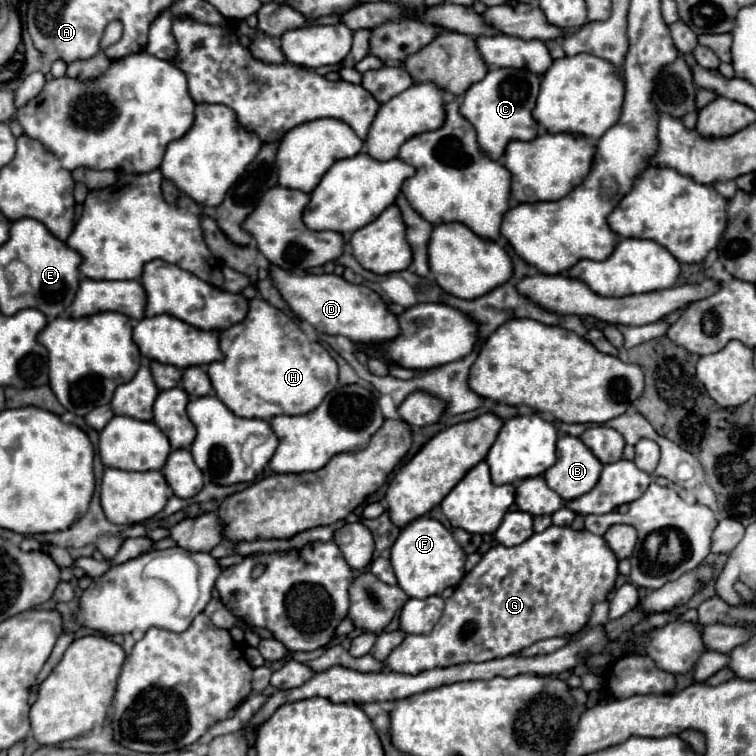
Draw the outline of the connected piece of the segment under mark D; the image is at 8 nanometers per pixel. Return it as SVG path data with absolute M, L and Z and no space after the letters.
M270 265L272 285L280 291L282 299L290 305L290 309L306 323L314 325L320 333L328 335L344 335L350 341L368 341L380 343L396 337L400 333L396 317L388 311L386 303L380 295L364 285L352 285L334 273L324 275L296 275L286 273L278 265Z

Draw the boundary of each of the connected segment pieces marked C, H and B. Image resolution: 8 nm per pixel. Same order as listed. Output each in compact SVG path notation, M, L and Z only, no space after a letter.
M490 69L482 81L472 85L466 91L466 105L462 101L460 113L472 123L478 135L480 151L484 151L492 161L498 161L504 155L504 149L510 141L532 141L538 135L538 123L532 117L540 89L540 79L528 69Z
M260 297L248 301L248 315L244 321L230 325L220 333L220 349L224 353L224 361L210 363L206 371L216 397L238 417L268 421L276 415L304 415L316 409L316 405L320 405L320 401L338 385L338 363L330 357L330 353L320 343L308 343L302 329L286 313Z
M560 437L556 443L556 457L558 461L544 473L544 477L548 487L564 501L588 493L598 483L602 463L578 437Z

